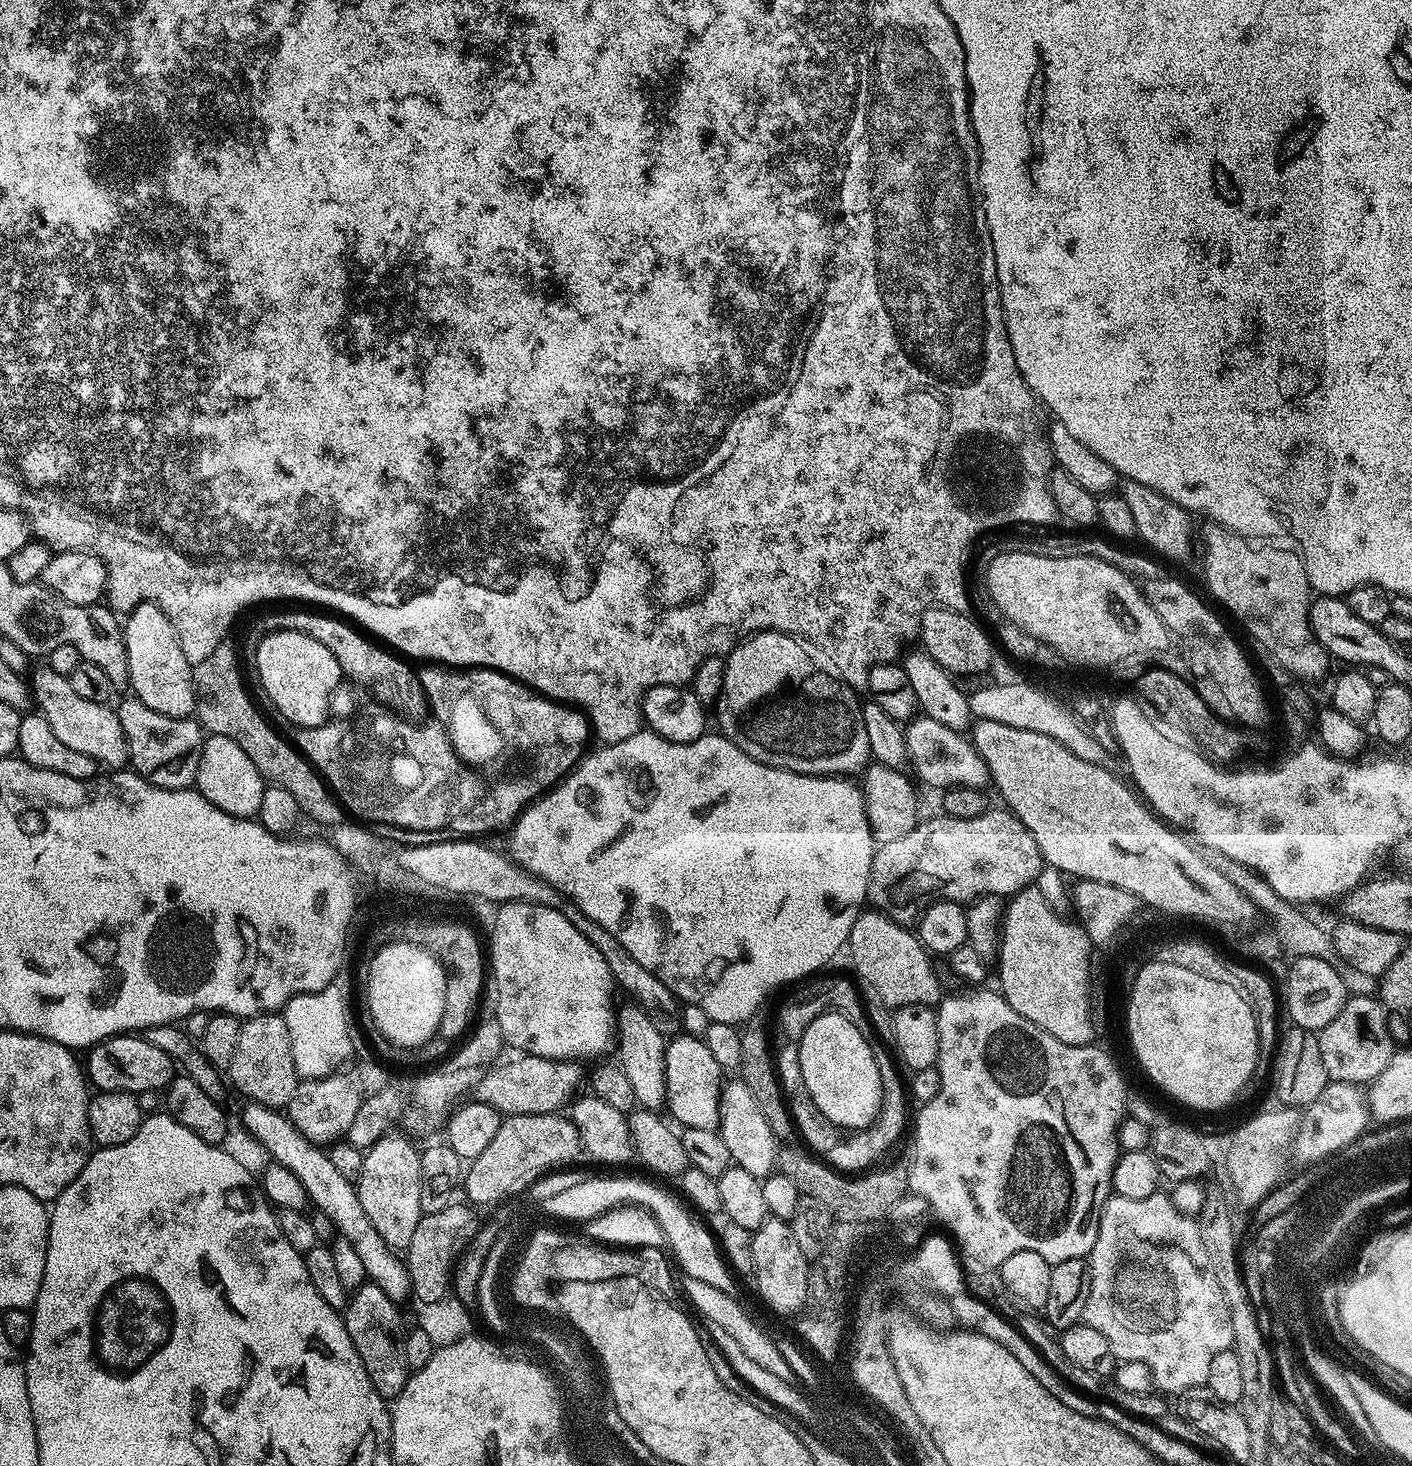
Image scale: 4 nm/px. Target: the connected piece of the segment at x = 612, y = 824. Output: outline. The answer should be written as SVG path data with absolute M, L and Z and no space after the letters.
M651 730L635 732L617 744L604 744L591 756L585 755L580 763L548 789L538 800L516 816L511 825L512 850L510 856L528 872L557 888L563 899L572 901L586 918L594 918L646 970L650 970L684 1004L702 1006L709 1021L717 1020L737 1026L757 1015L760 1003L779 984L800 980L828 964L847 945L848 935L866 904L868 879L872 865L874 841L864 814L864 794L849 779L834 776L803 776L801 772L787 772L751 760L732 740L723 734L705 734L694 742L670 742Z

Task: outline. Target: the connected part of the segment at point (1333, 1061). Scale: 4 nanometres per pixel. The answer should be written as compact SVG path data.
M1375 995L1348 997L1338 1018L1318 1033L1318 1050L1322 1050L1322 1066L1326 1066L1329 1081L1340 1086L1368 1086L1390 1066L1394 1041L1388 1029L1388 1017L1389 1013Z

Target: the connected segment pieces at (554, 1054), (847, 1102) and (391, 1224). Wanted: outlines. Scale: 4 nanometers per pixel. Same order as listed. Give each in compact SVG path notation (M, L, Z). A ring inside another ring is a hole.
M516 900L513 904L504 902L495 909L496 921L492 924L492 952L490 948L490 980L496 983L496 1012L494 1018L504 1035L504 1043L509 1048L517 1048L523 1052L534 1054L547 1060L587 1061L587 1056L600 1056L608 1047L613 1047L614 1037L618 1032L618 1004L612 1001L614 981L610 966L606 966L606 958L598 954L598 946L594 946L579 932L574 925L560 913L559 907L547 908L544 904L527 904L524 900Z
M829 1010L807 1024L800 1036L800 1069L806 1090L818 1110L841 1130L870 1127L884 1101L873 1045L863 1035L861 1028L848 1021L842 1012Z
M388 1134L364 1152L362 1174L355 1181L356 1193L362 1202L362 1210L366 1210L366 1218L370 1218L370 1226L374 1226L382 1242L394 1250L408 1249L410 1237L424 1215L419 1181L420 1154L417 1145L410 1141Z

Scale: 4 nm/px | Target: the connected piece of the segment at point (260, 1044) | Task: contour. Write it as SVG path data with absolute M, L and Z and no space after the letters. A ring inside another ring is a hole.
M261 1014L249 1016L240 1025L238 1046L234 1046L234 1058L226 1070L231 1087L236 1087L245 1101L260 1104L264 1108L287 1109L298 1083L294 1054L290 1050L290 1030L283 1015Z

